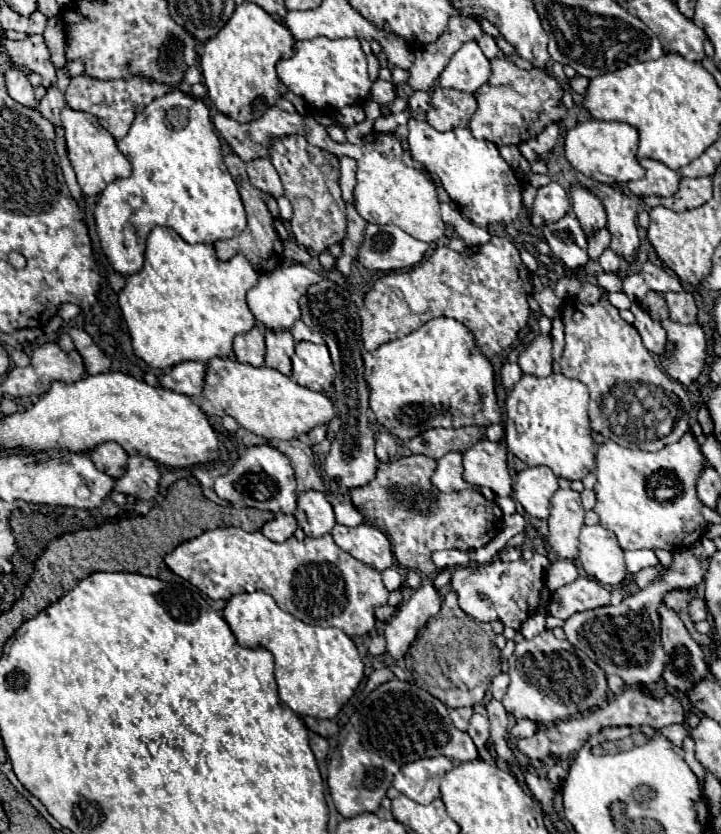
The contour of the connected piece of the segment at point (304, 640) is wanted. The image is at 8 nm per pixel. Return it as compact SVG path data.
M267 592L233 596L223 616L241 646L265 646L273 652L279 698L299 716L335 718L363 680L363 660L355 642L343 630L305 624L281 610Z

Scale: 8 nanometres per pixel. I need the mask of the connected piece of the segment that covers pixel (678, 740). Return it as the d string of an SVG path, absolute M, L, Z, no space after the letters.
M679 724L679 726L667 726L667 728L661 730L661 734L663 734L671 744L683 746L683 738L687 736L687 728L685 728L683 724Z

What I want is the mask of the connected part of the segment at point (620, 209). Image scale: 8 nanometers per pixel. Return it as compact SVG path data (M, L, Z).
M593 184L589 186L589 190L593 194L599 194L599 198L605 204L607 230L611 232L611 248L619 256L625 256L631 262L633 252L639 248L639 236L635 224L639 200L605 184Z

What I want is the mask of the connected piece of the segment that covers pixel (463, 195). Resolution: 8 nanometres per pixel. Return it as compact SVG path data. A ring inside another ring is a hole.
M415 118L409 120L409 150L413 160L425 164L425 168L439 176L445 192L459 206L463 216L467 216L477 226L489 226L497 222L513 222L523 210L521 202L521 182L513 168L501 158L497 146L487 140L473 138L469 128L455 128L449 132L439 132L427 122Z

